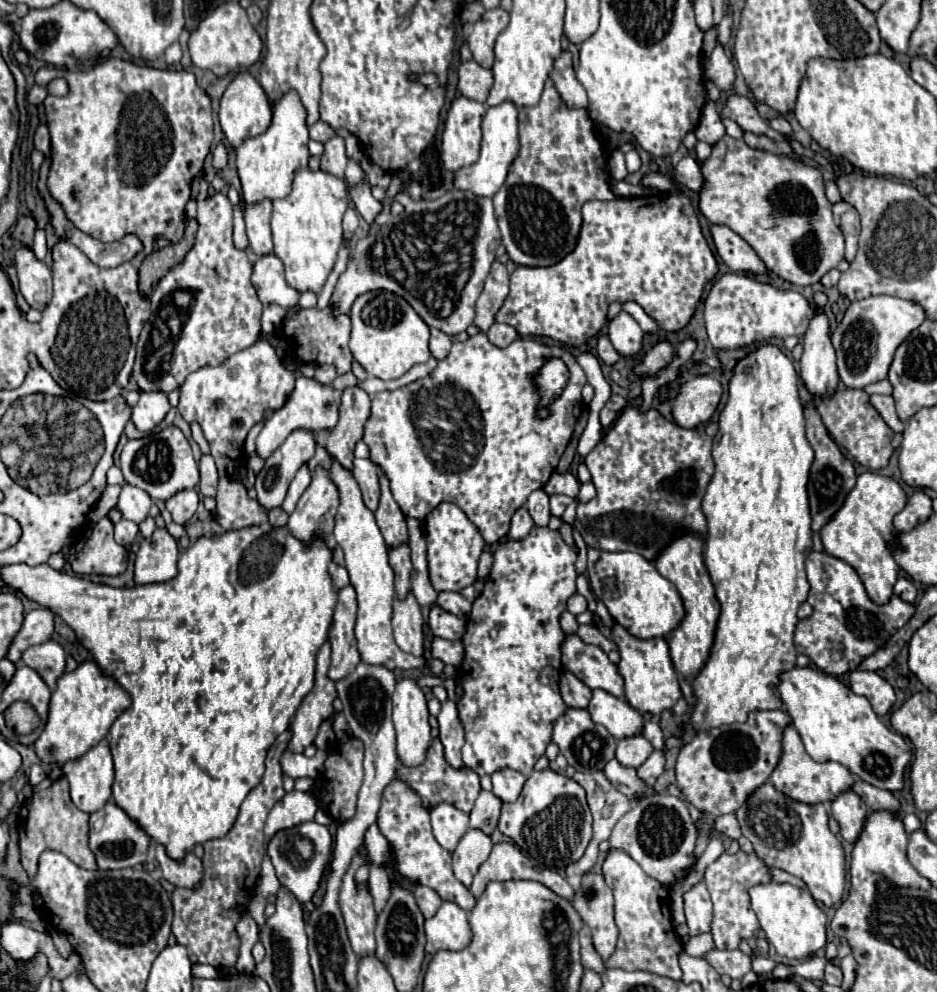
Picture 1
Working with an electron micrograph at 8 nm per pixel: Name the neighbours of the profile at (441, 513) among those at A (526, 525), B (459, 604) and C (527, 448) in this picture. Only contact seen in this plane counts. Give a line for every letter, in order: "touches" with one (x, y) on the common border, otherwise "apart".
A: apart
B: touches (449, 590)
C: touches (466, 516)

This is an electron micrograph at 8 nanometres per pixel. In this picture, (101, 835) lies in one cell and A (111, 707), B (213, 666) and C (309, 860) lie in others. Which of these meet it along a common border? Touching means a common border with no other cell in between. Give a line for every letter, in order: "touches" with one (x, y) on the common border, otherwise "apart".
A: apart
B: touches (133, 820)
C: apart

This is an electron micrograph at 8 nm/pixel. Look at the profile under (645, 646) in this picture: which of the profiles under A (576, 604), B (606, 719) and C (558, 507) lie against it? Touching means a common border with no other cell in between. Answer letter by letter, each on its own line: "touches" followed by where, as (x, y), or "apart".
A: apart
B: touches (633, 706)
C: apart

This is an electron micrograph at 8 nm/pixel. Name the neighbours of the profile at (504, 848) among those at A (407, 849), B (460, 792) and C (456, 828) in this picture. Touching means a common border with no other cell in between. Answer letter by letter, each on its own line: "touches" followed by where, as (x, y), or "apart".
A: touches (472, 893)
B: apart
C: apart

